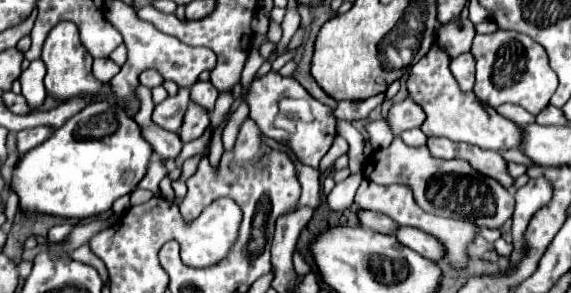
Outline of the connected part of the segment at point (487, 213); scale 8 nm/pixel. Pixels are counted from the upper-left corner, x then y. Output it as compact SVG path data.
M399 137L385 149L375 151L365 167L363 175L373 179L379 185L387 183L409 183L419 207L433 215L453 217L453 219L467 219L477 227L499 229L507 219L511 219L515 209L513 193L499 185L495 179L475 171L463 159L437 159L423 147L409 147Z

